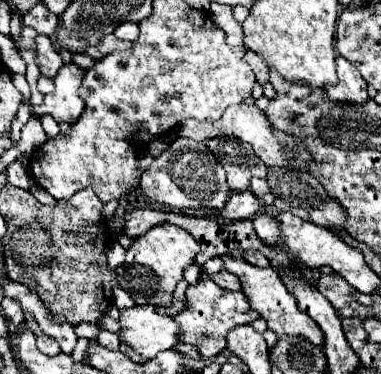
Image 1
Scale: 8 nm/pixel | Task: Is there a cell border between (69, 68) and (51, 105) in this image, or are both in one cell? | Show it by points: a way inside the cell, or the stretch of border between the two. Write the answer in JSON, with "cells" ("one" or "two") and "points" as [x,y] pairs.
{"cells":"one","points":[[66,87]]}

